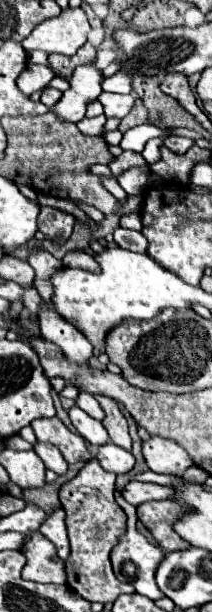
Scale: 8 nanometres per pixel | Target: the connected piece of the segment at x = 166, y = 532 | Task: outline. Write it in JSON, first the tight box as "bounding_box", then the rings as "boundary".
{"bounding_box":[138,499,192,553],"boundary":[[[174,499],[150,501],[150,503],[142,503],[138,507],[138,519],[146,525],[146,529],[152,533],[152,537],[156,539],[160,549],[164,549],[166,553],[192,547],[172,529],[172,525],[186,513],[188,513],[188,509]]]}

